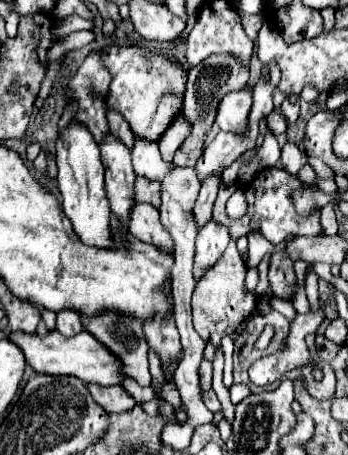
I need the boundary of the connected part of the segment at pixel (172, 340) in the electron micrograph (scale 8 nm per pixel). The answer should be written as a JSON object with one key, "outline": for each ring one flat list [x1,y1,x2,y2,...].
{"outline":[[150,320,144,326,144,334,148,346,160,356,162,368,166,370,166,380,174,382,174,372,178,366,178,354,182,352,182,344,178,340,178,330,174,328,174,320]]}

